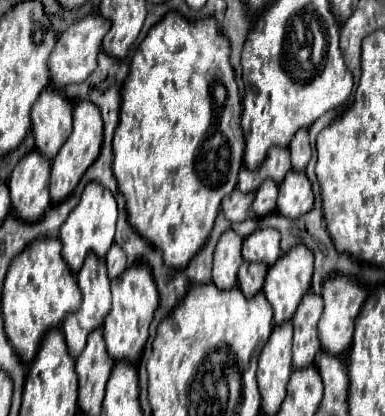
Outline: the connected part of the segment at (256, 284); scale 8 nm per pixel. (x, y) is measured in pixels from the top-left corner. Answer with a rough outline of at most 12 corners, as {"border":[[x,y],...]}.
{"border":[[265,264],[239,268],[239,288],[247,298],[261,292]]}

